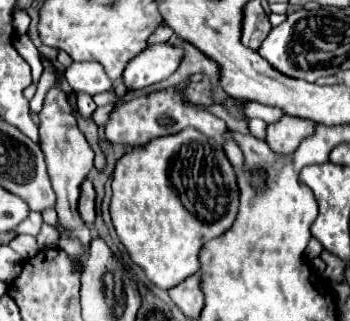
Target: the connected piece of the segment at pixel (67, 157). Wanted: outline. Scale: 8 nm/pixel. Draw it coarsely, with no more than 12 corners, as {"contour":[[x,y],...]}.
{"contour":[[55,84],[39,114],[41,150],[67,236],[87,256],[77,212],[93,150]]}

